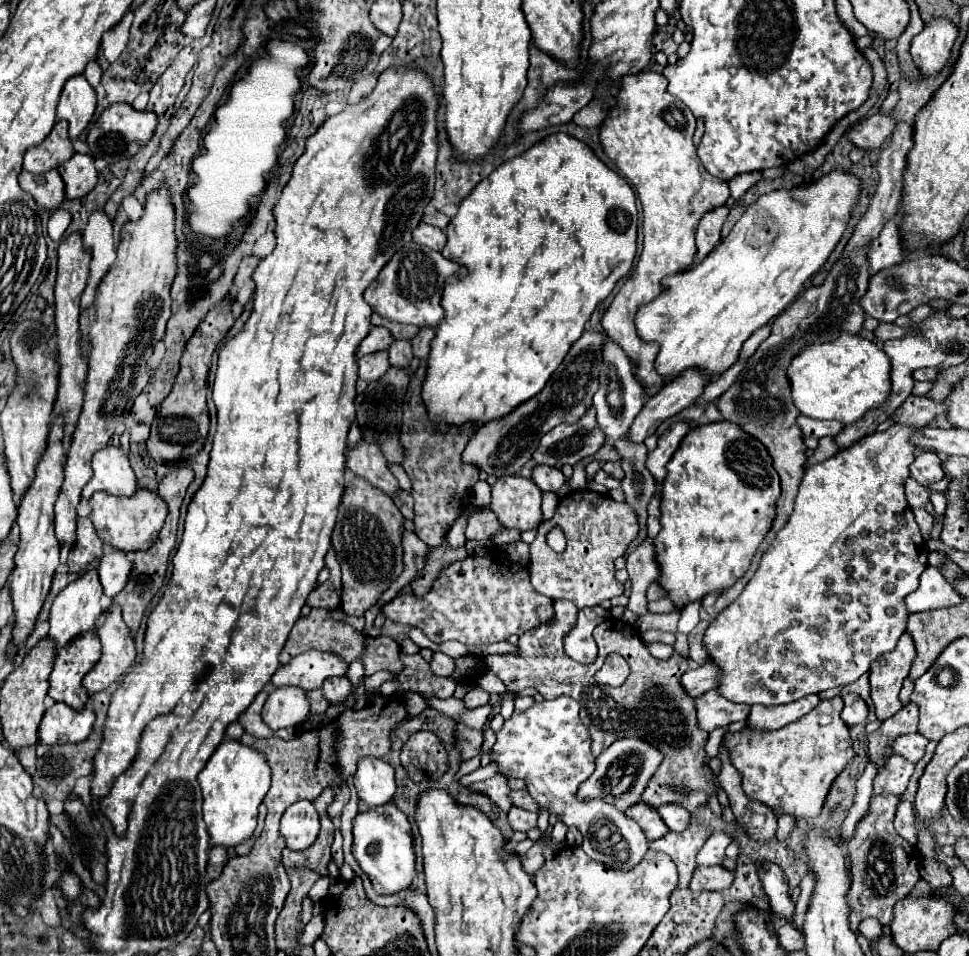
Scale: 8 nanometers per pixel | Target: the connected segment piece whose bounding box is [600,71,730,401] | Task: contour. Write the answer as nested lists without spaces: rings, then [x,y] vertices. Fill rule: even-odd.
[[[654,71],[624,75],[618,103],[600,129],[600,141],[606,155],[636,189],[644,211],[644,249],[640,261],[602,317],[602,329],[630,357],[634,373],[644,387],[644,401],[662,389],[664,377],[660,377],[654,367],[658,347],[638,335],[634,317],[642,305],[666,291],[662,285],[664,277],[694,267],[694,235],[698,221],[704,213],[722,207],[730,197],[728,181],[720,181],[720,177],[702,169],[696,155],[694,131],[696,119],[692,111],[666,91],[666,79]]]

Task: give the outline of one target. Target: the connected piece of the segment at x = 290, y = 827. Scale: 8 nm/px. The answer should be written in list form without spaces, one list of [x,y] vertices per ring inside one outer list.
[[[296,801],[282,815],[280,833],[286,839],[286,845],[294,851],[308,849],[318,837],[318,813],[310,801]]]

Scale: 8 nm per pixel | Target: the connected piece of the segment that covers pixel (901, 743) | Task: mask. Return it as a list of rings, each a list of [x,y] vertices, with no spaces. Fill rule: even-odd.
[[[906,733],[906,735],[896,737],[896,741],[892,745],[892,751],[896,755],[902,755],[904,759],[916,763],[924,755],[926,743],[928,743],[928,739],[922,737],[920,733]]]

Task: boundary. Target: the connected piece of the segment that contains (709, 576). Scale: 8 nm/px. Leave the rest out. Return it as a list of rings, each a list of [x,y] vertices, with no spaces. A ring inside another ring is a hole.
[[[730,421],[694,427],[682,439],[666,467],[668,475],[662,487],[662,529],[654,541],[656,559],[662,569],[658,581],[668,597],[678,607],[684,607],[692,601],[700,601],[712,591],[726,591],[746,573],[752,555],[758,551],[758,545],[774,521],[776,501],[780,497],[780,477],[768,449],[738,423]]]

